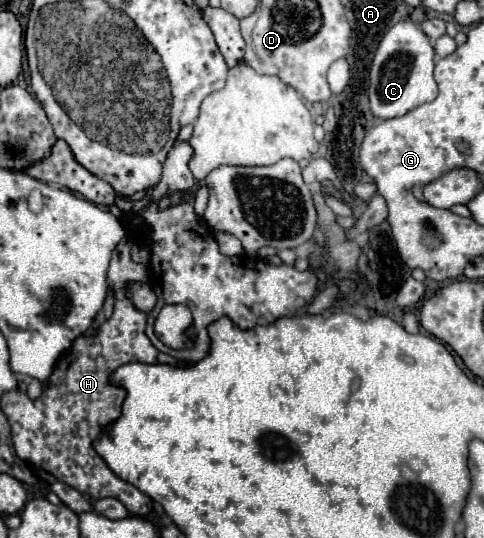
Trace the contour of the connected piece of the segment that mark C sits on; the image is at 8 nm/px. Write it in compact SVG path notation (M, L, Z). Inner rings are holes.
M414 22L394 24L380 40L370 66L368 100L370 112L380 120L404 116L408 110L432 102L438 96L438 86L432 76L434 48L430 38Z

